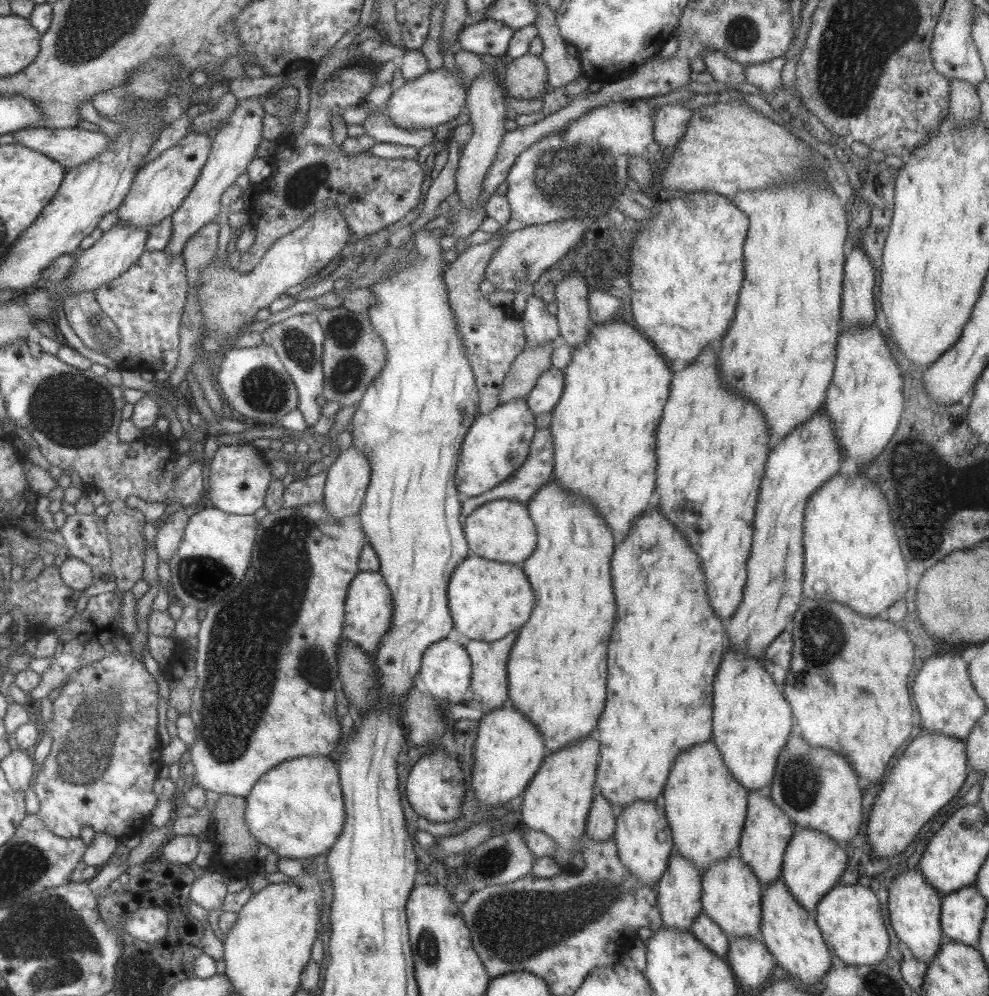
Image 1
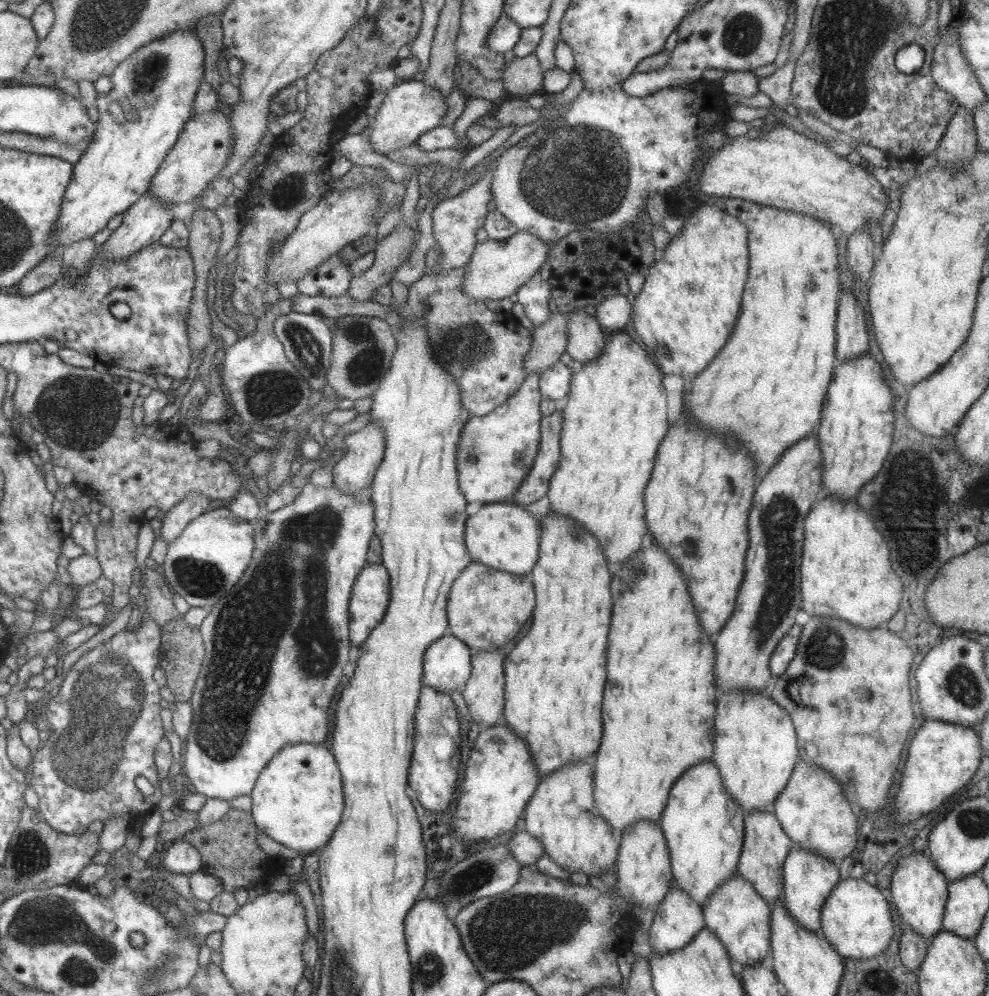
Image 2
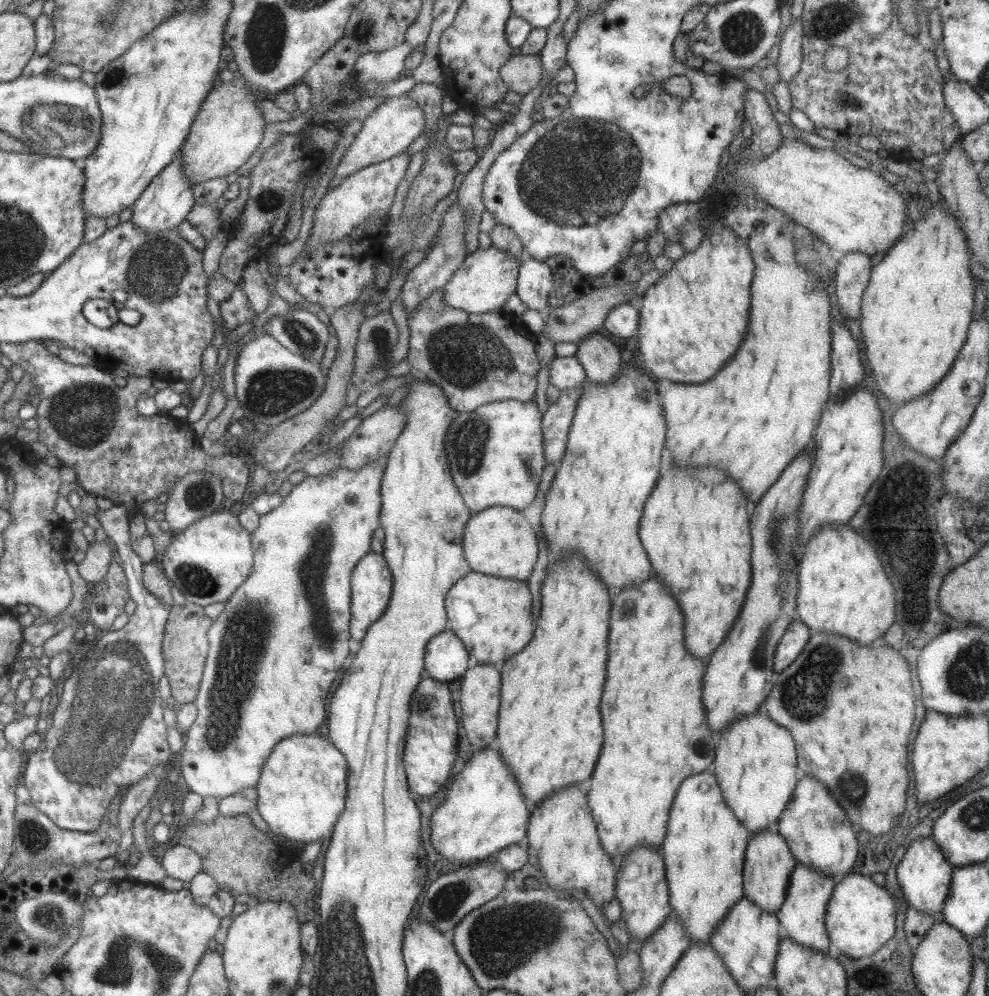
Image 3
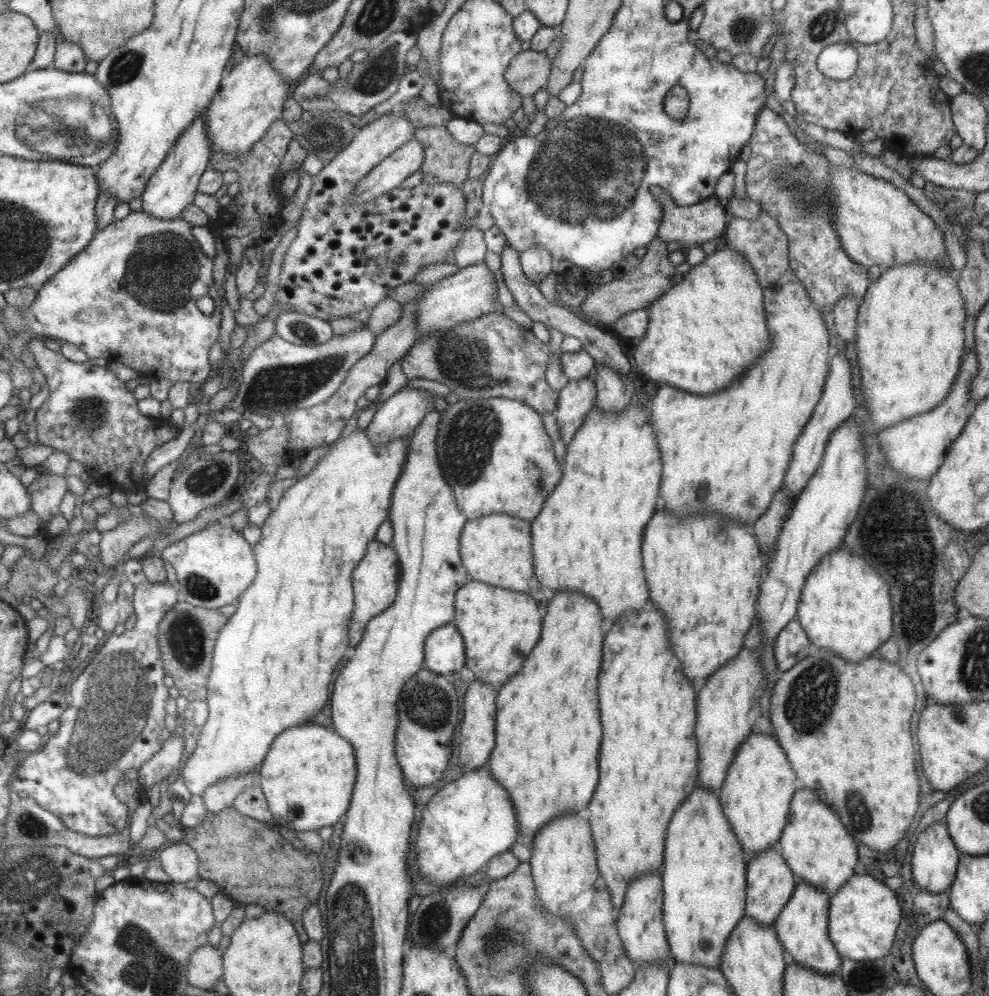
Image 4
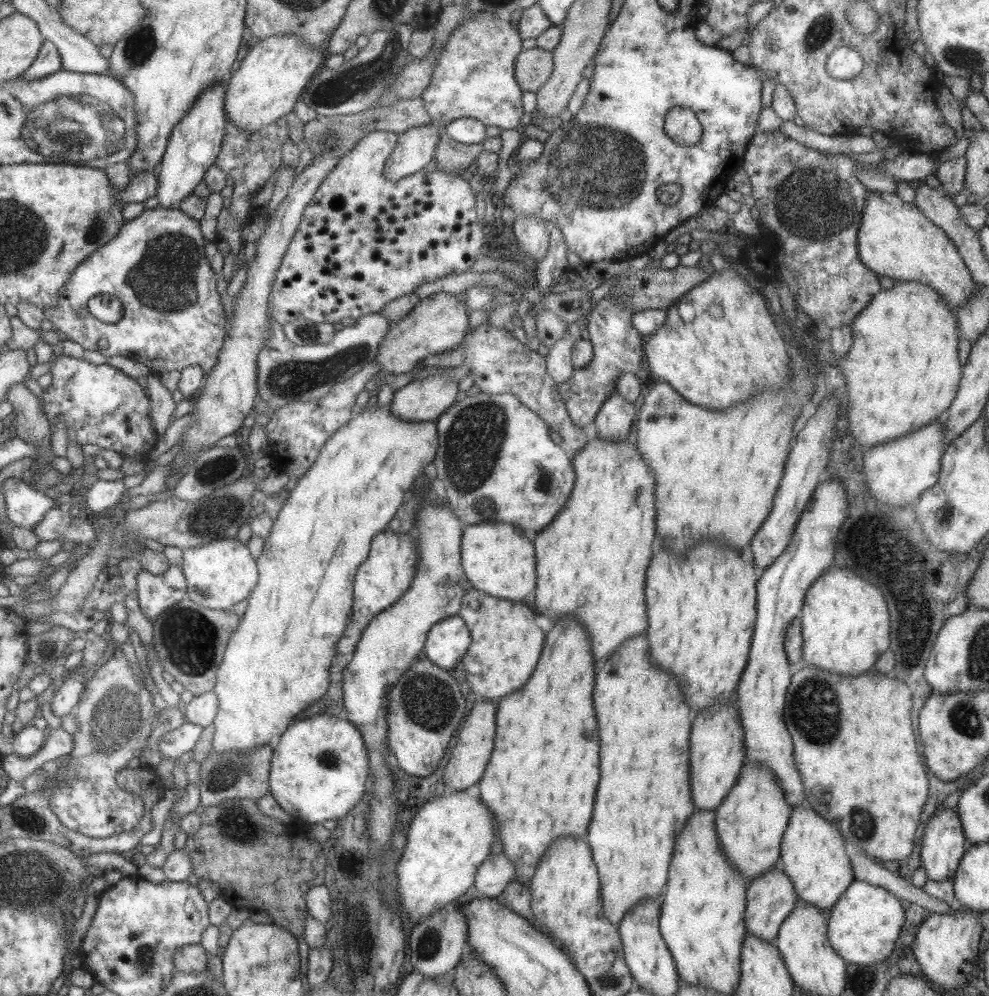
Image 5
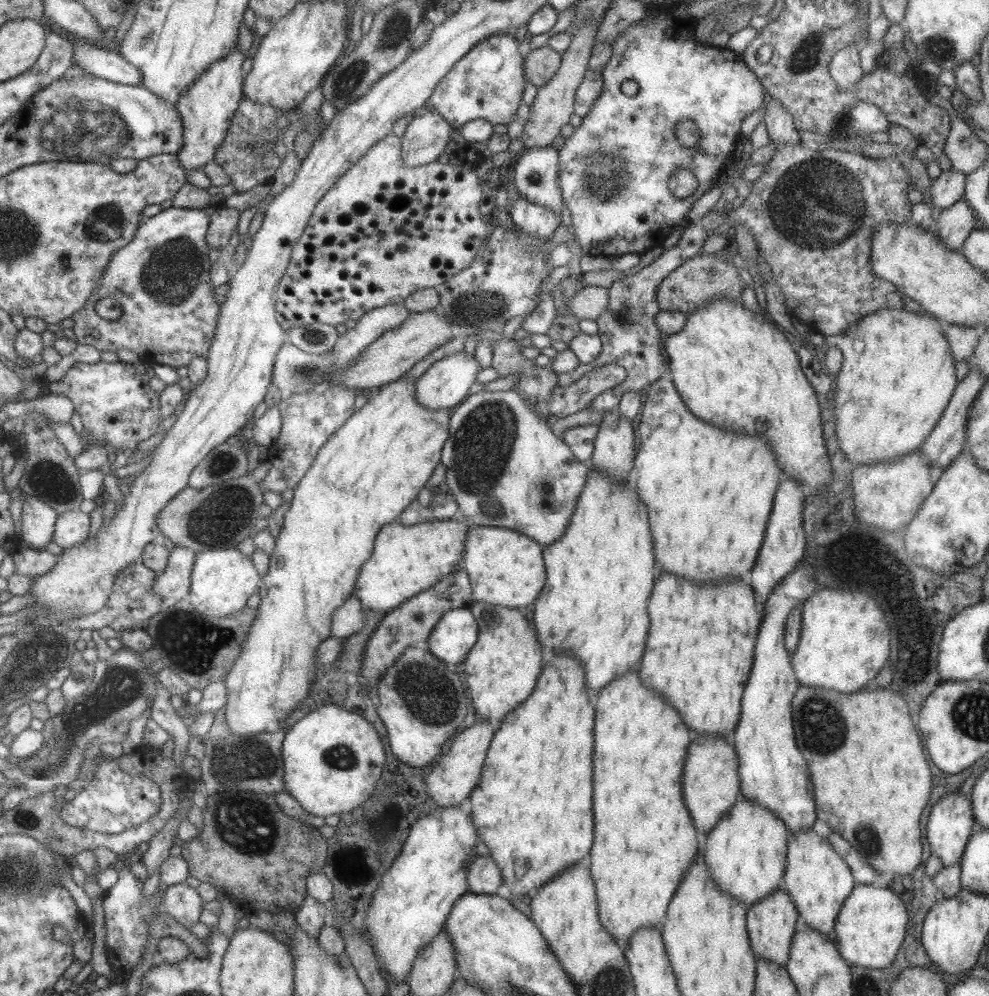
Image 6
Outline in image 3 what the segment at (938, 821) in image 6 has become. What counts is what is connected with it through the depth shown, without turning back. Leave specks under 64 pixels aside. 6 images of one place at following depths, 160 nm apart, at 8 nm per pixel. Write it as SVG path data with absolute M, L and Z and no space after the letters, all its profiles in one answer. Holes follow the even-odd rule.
M930 836L915 840L907 852L903 854L902 860L895 868L897 884L904 896L907 906L919 912L942 912L942 908L949 892L952 878L952 866L943 858L943 853L932 841Z

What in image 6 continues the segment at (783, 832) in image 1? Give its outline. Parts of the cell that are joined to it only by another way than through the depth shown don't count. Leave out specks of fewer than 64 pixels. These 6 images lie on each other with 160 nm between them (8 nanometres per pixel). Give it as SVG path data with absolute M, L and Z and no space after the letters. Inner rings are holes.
M779 886L770 895L754 902L746 909L746 929L752 952L764 961L773 961L784 967L786 963L789 943L796 931L800 918L791 897Z

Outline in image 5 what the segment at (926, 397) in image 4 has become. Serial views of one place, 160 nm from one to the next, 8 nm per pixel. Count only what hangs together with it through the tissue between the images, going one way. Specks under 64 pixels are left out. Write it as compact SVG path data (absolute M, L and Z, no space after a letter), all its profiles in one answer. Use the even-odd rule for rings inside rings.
M915 281L903 283L895 282L891 288L879 289L878 292L870 298L867 306L850 322L850 329L852 332L852 345L837 366L844 376L848 392L847 405L844 408L845 418L847 418L848 422L848 430L849 433L853 434L855 442L857 442L857 445L859 445L862 450L885 441L902 437L912 430L920 429L922 426L927 425L928 422L940 418L948 409L948 406L951 406L951 402L954 400L957 392L962 369L957 359L957 341L960 336L956 325L954 309L946 305L944 298L940 297L940 294L935 289Z

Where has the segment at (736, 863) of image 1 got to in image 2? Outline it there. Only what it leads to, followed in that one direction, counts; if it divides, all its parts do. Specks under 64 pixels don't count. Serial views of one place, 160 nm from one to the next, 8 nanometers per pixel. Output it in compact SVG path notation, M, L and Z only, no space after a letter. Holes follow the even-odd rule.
M738 873L707 895L702 906L704 926L722 943L735 970L737 966L761 963L770 948L770 909L764 898Z

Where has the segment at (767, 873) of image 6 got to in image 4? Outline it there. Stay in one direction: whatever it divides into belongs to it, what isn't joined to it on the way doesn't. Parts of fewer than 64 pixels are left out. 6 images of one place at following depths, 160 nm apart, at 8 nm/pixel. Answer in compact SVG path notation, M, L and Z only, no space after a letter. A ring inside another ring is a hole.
M753 730L749 738L743 740L734 752L717 793L723 814L731 825L746 859L777 845L781 831L787 824L795 778L784 750L769 734Z

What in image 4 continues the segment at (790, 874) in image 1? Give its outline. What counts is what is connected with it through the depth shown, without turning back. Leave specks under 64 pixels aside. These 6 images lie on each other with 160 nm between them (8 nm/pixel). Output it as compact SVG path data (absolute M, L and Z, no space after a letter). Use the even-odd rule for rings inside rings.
M797 881L789 900L783 905L775 918L773 928L785 954L789 954L797 965L815 969L817 973L838 973L841 960L828 937L828 906L827 893Z

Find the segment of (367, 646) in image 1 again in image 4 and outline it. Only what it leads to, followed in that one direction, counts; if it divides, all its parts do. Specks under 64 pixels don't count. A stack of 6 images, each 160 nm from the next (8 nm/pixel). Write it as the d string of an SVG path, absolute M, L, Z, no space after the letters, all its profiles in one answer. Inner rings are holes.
M373 540L367 545L366 553L353 567L351 575L354 608L348 627L349 647L355 648L356 644L361 641L361 636L369 620L381 614L393 603L393 599L397 594L399 569L396 554L389 544Z

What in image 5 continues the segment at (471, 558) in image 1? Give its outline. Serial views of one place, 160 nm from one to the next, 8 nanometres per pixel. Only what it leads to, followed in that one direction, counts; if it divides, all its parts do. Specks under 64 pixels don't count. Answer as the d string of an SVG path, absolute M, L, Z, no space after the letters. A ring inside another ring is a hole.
M471 589L461 598L456 616L463 618L471 637L461 660L470 690L481 698L495 700L521 688L531 676L543 648L543 632L535 624L535 612L522 601L511 602Z

